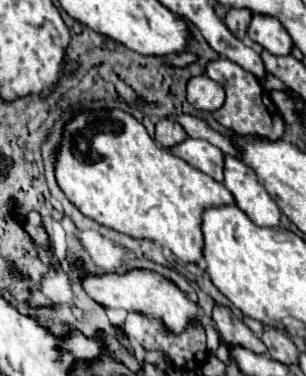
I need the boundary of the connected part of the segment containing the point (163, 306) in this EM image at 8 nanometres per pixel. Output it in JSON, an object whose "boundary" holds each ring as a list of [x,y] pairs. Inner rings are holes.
{"boundary":[[[134,269],[134,271],[128,271],[124,275],[102,275],[102,277],[94,277],[94,275],[88,275],[82,279],[82,285],[86,289],[86,293],[102,303],[104,307],[110,307],[110,309],[116,309],[116,307],[122,307],[122,309],[128,309],[128,311],[138,311],[138,313],[144,313],[148,317],[160,317],[164,321],[164,325],[174,331],[174,333],[180,333],[186,329],[186,325],[194,319],[200,321],[200,315],[198,315],[198,307],[188,301],[188,297],[170,281],[166,281],[164,277],[160,277],[158,273],[152,273],[152,271],[140,271],[140,269]]]}

